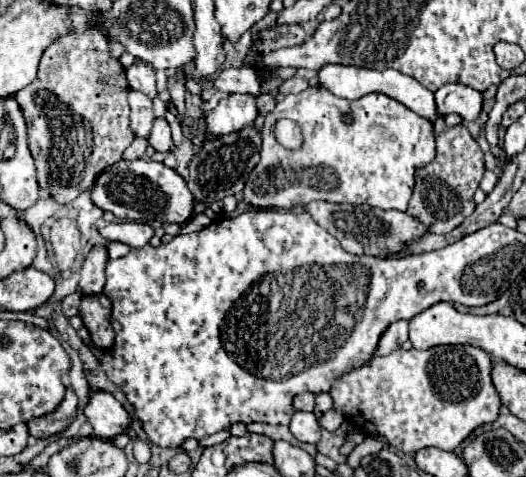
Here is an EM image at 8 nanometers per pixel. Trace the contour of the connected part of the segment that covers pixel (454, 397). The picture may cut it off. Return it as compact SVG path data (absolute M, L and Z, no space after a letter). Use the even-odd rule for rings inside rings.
M433 346L429 350L397 348L389 356L373 356L361 368L339 376L329 394L333 396L337 410L353 418L367 434L383 436L385 442L399 452L415 454L425 446L455 450L475 428L495 422L499 416L503 404L491 382L491 368L491 356L475 346Z

